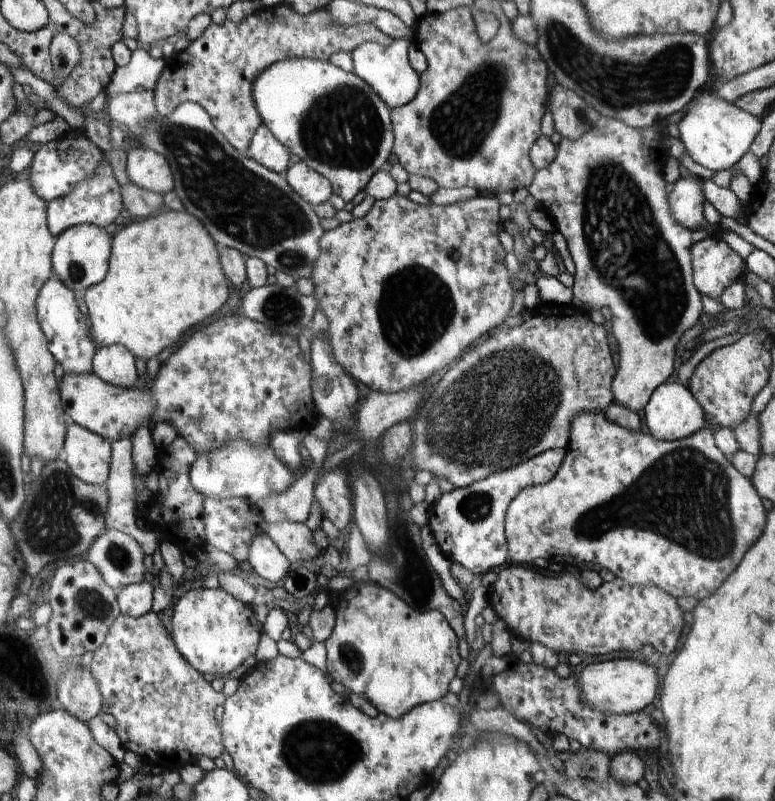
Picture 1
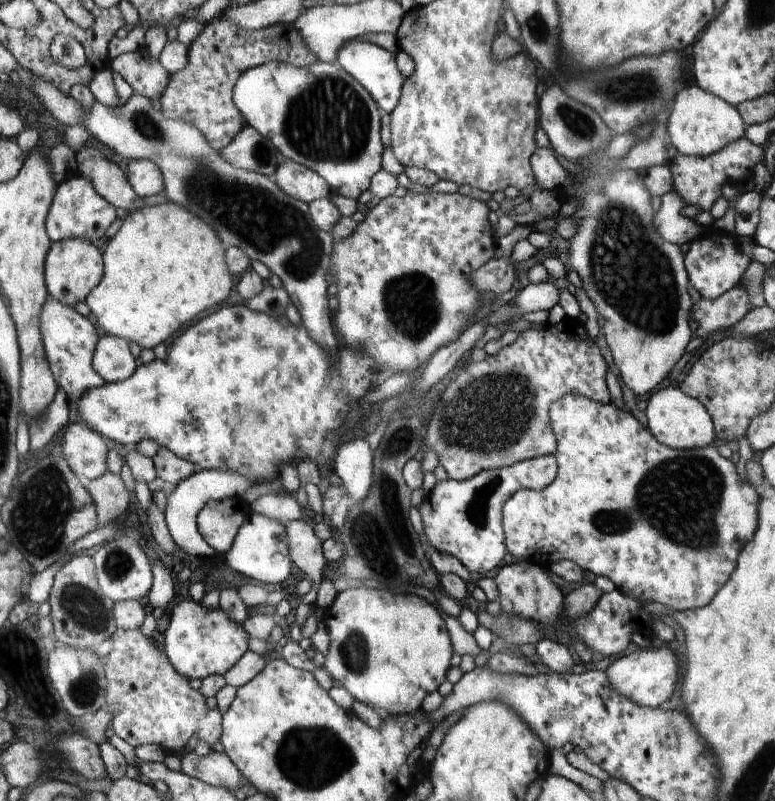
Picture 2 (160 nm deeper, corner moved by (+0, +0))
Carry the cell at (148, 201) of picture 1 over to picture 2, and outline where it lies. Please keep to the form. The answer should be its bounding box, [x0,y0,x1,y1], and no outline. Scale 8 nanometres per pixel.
[75,146,138,210]

